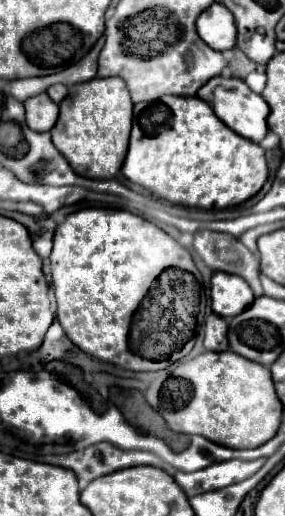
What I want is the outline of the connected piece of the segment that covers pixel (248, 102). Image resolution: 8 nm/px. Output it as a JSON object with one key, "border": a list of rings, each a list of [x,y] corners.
{"border":[[[213,77],[211,81],[207,81],[199,93],[199,99],[203,99],[205,103],[211,105],[211,109],[217,113],[217,117],[221,121],[225,121],[225,125],[229,125],[235,133],[239,133],[245,139],[251,139],[255,143],[259,143],[265,135],[267,135],[267,115],[269,115],[269,105],[265,103],[265,99],[257,93],[253,93],[243,79],[237,77]]]}

